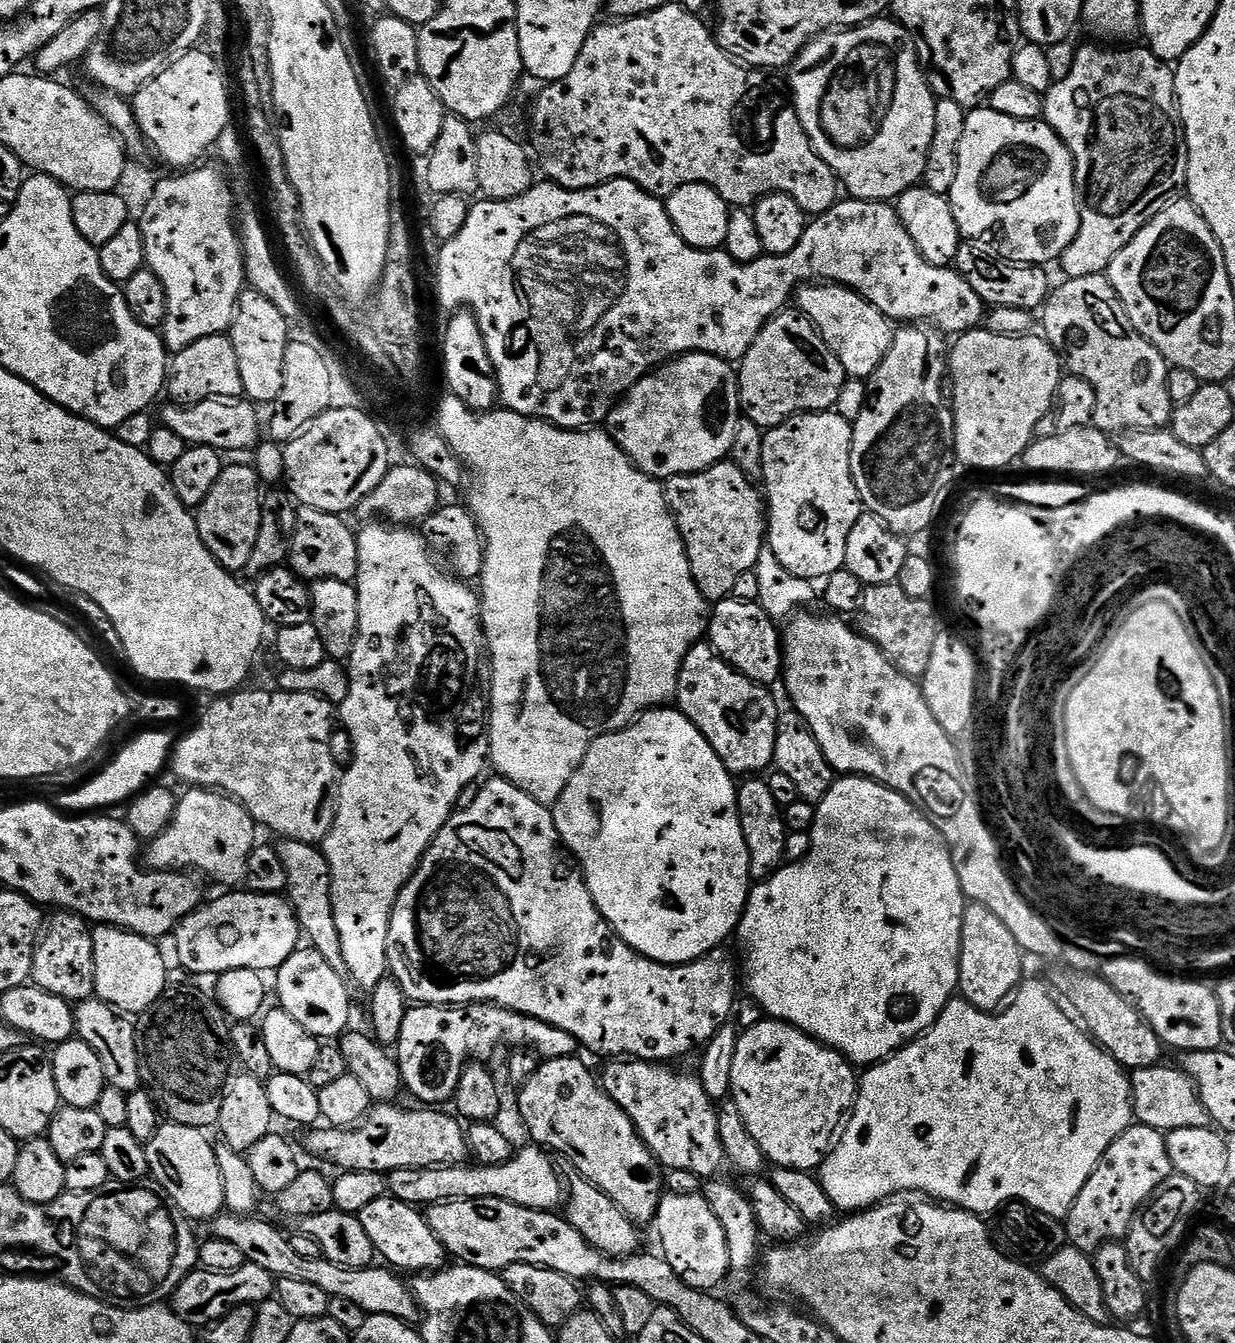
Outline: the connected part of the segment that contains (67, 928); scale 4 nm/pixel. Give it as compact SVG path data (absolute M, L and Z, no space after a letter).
M60 910L55 915L53 920L51 917L47 921L46 931L41 935L32 956L31 983L54 994L59 1000L79 1002L93 999L96 990L93 929L89 921L75 912Z

